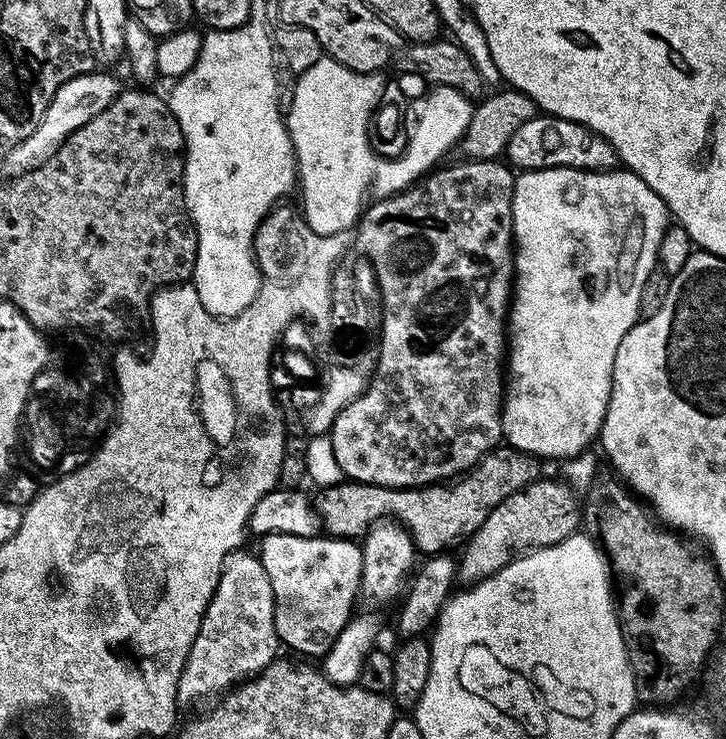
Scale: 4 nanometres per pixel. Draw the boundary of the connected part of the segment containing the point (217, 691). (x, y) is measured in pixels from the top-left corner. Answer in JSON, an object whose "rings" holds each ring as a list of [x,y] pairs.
{"rings":[[[248,550],[226,554],[218,586],[212,591],[202,626],[184,660],[176,691],[177,701],[184,705],[203,696],[219,697],[237,684],[257,676],[277,659],[279,652],[276,651],[281,651],[282,645],[274,626],[275,609],[270,578],[266,578],[259,555],[252,553],[251,556]]]}

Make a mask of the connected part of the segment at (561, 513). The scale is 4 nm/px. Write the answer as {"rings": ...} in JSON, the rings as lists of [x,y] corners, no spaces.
{"rings":[[[541,478],[510,494],[510,498],[498,502],[498,506],[486,514],[486,522],[482,522],[482,526],[478,526],[478,530],[474,530],[474,534],[463,545],[464,553],[458,556],[456,566],[459,583],[464,586],[474,585],[493,576],[517,556],[535,552],[537,548],[549,548],[567,536],[577,535],[580,504],[571,494],[569,485],[563,479]]]}

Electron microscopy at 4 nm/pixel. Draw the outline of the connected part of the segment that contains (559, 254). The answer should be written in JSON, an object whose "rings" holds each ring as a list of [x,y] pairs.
{"rings":[[[547,168],[546,170],[534,170],[533,172],[520,172],[516,176],[516,185],[514,186],[514,198],[512,199],[512,239],[514,241],[514,291],[510,297],[510,315],[506,321],[506,336],[510,343],[506,348],[506,391],[504,393],[504,403],[502,405],[501,416],[504,422],[503,439],[507,441],[511,447],[517,448],[520,452],[528,452],[531,456],[537,458],[545,458],[549,456],[552,460],[563,462],[571,457],[576,456],[589,447],[591,440],[595,441],[600,435],[600,430],[604,426],[606,418],[606,410],[610,402],[610,394],[612,393],[612,371],[614,370],[614,358],[618,354],[618,346],[622,346],[622,338],[626,338],[626,334],[641,319],[640,314],[640,295],[642,294],[643,284],[647,280],[653,269],[657,267],[658,246],[662,242],[662,234],[670,226],[670,213],[668,207],[662,202],[662,198],[658,198],[658,194],[654,194],[654,190],[650,190],[650,186],[646,186],[646,182],[642,182],[642,178],[638,178],[634,173],[627,170],[613,170],[611,172],[583,172],[577,168]]]}

